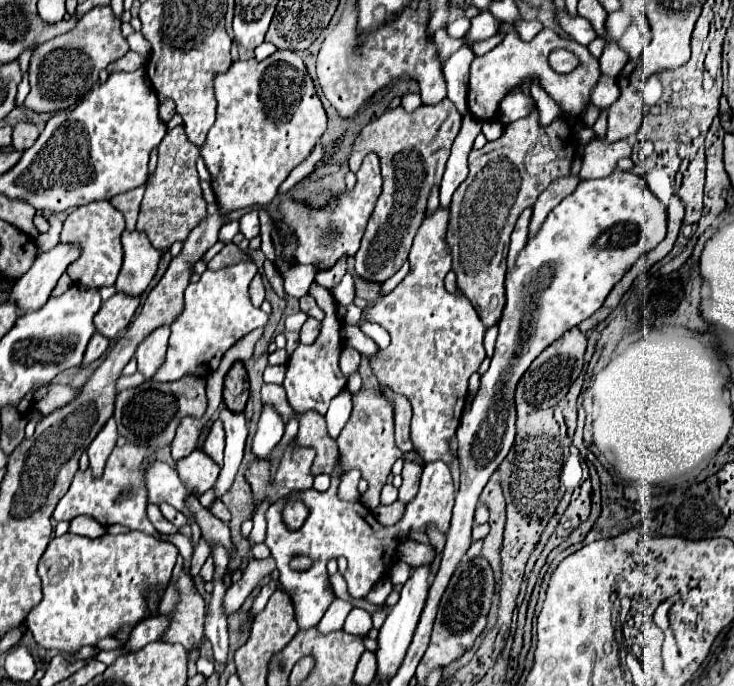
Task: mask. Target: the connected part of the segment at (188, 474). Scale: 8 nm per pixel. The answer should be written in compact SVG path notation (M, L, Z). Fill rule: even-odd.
M193 450L189 456L177 462L177 472L189 488L205 494L209 488L213 488L219 476L219 466L201 450Z

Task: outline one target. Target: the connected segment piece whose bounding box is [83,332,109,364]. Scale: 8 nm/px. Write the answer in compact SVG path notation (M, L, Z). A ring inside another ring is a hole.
M95 334L87 346L87 352L85 352L85 358L83 358L83 364L91 364L95 362L99 356L105 354L105 350L109 348L109 338L105 338L103 334Z

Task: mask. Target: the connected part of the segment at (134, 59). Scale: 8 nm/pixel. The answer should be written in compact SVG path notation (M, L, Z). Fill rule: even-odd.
M127 52L123 58L115 60L113 62L113 72L117 70L125 70L125 72L133 72L133 70L139 70L141 66L145 64L145 58L137 52Z

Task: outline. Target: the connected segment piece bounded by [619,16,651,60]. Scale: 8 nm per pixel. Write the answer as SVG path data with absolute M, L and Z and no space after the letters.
M643 16L639 22L633 22L625 30L625 34L623 34L619 44L621 44L621 48L625 48L629 52L629 56L633 60L637 60L643 54L643 50L647 48L649 42L651 42L651 28L649 28L647 18Z

